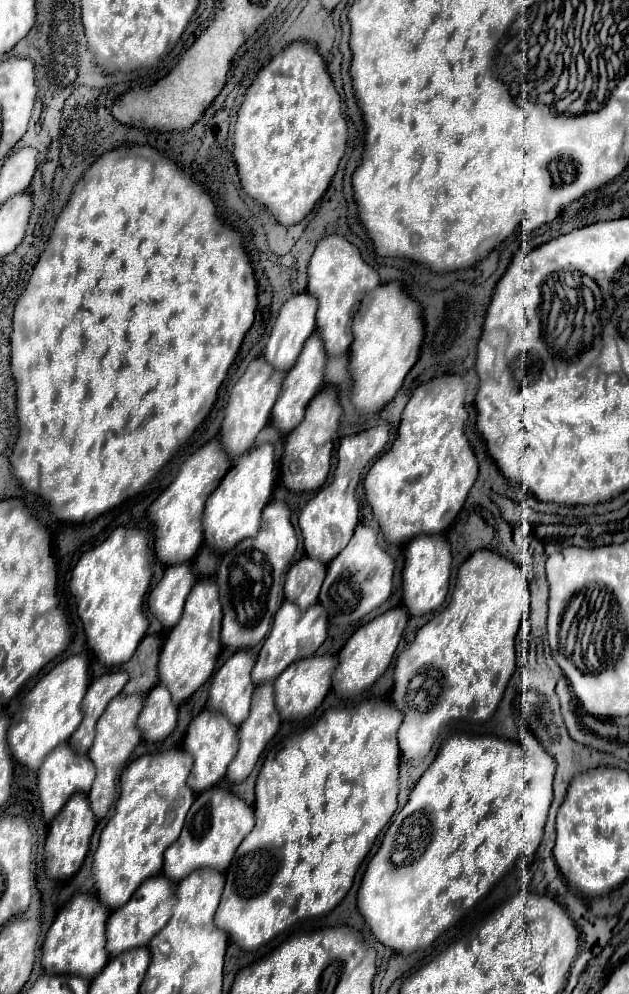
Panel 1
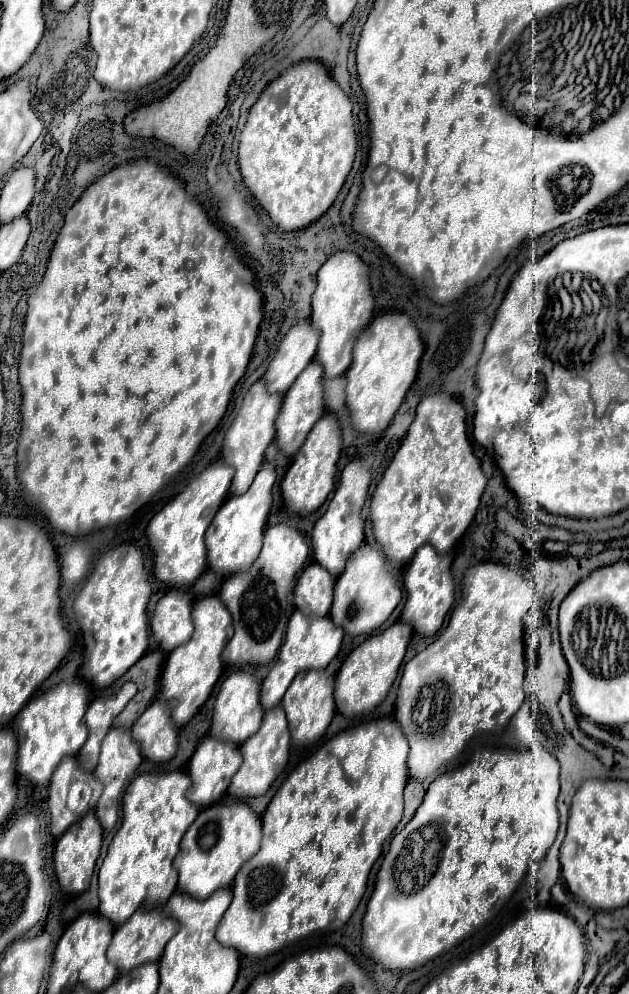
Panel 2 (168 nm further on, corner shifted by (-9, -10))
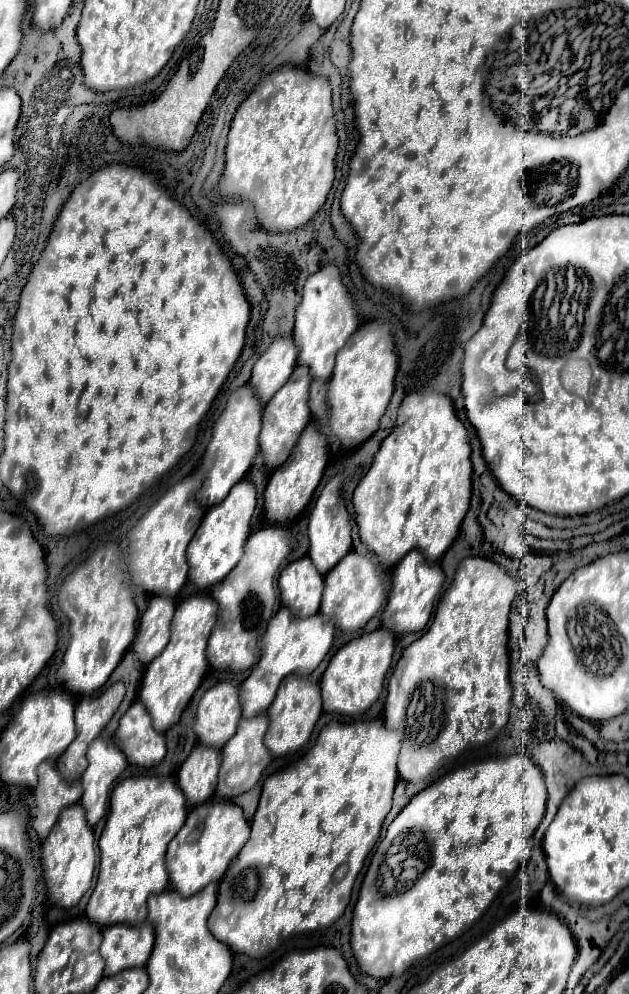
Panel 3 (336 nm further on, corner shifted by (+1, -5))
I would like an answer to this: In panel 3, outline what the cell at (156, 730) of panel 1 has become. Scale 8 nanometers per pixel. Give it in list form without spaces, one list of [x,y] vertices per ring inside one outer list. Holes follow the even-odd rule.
[[[133,702],[119,720],[115,738],[119,738],[119,746],[123,746],[131,764],[149,768],[159,764],[165,756],[165,736],[153,730],[151,716],[141,702]]]

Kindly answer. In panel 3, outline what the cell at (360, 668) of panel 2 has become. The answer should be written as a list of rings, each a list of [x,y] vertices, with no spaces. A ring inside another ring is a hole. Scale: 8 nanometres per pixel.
[[[379,628],[369,634],[363,634],[343,646],[329,662],[321,678],[323,710],[331,714],[363,714],[379,698],[385,682],[385,674],[391,666],[395,646],[395,634],[391,630]]]

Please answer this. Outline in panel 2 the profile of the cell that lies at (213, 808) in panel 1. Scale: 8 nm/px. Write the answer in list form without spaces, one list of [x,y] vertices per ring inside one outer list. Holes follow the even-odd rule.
[[[217,803],[203,809],[187,829],[181,841],[181,851],[175,857],[175,869],[179,873],[177,889],[195,899],[207,899],[213,891],[231,887],[241,865],[259,851],[259,843],[261,819],[251,811],[247,803]]]

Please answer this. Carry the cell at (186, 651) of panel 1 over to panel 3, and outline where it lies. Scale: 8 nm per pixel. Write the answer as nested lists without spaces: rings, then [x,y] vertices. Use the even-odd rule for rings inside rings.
[[[193,596],[177,606],[171,624],[169,644],[151,664],[147,664],[139,692],[139,700],[147,706],[147,712],[155,722],[155,730],[165,732],[169,726],[173,726],[179,720],[181,712],[187,708],[193,692],[199,688],[201,678],[207,670],[205,648],[215,622],[217,622],[217,602],[211,596]]]

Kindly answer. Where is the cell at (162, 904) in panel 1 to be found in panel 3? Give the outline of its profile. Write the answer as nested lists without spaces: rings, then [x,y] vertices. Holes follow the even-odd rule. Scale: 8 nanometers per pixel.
[[[115,924],[103,928],[101,956],[105,960],[105,976],[117,974],[119,970],[145,966],[155,942],[153,932],[155,928],[151,924]]]

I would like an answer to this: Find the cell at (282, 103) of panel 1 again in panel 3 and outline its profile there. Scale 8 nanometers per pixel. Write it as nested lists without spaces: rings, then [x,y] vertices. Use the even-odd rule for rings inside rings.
[[[285,66],[265,76],[233,116],[225,152],[225,172],[219,182],[219,190],[249,200],[255,206],[261,228],[267,232],[287,232],[307,224],[327,200],[333,186],[333,164],[339,148],[331,94],[329,80],[313,76],[301,68]]]

